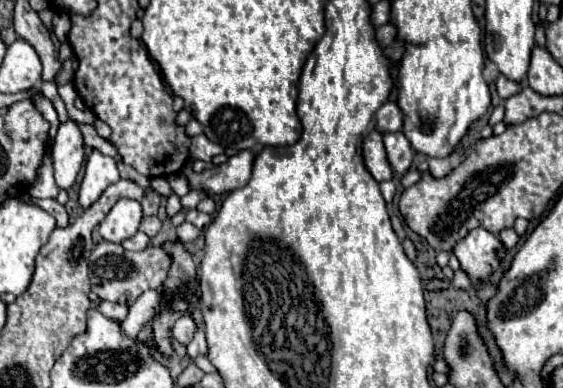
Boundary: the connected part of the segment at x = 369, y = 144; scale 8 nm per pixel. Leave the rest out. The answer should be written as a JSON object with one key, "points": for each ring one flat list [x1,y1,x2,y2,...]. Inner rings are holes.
{"points":[[371,131,363,141,363,159,369,169,369,173,375,177,375,181,389,181,393,179,393,169,387,161,383,135,379,131]]}

